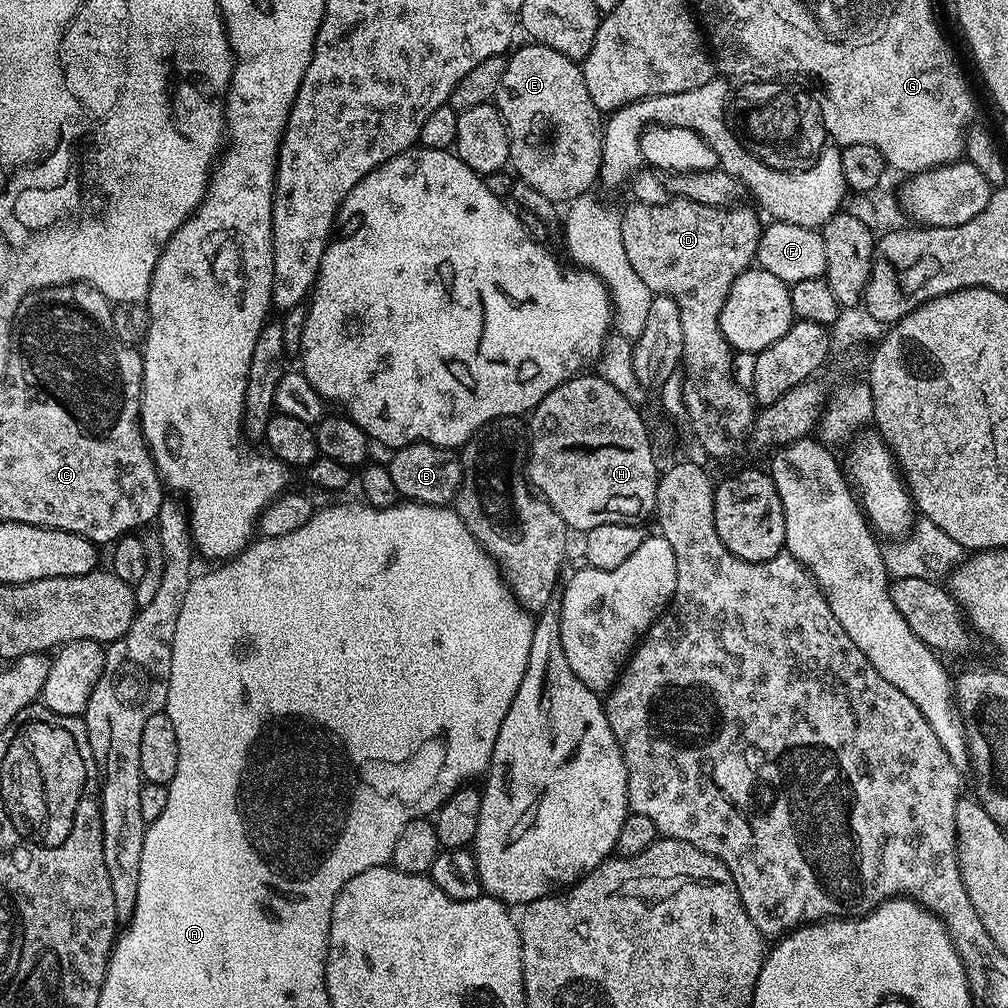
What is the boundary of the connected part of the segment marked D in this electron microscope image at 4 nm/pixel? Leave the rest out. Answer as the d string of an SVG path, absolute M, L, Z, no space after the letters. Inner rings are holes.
M669 198L662 205L630 204L620 216L622 246L626 246L626 258L630 258L630 266L634 266L638 278L646 282L650 291L658 296L674 298L674 302L678 302L678 312L682 314L682 377L686 420L692 423L696 431L694 440L702 444L709 458L713 461L728 460L749 439L754 419L754 397L733 376L734 353L720 329L720 315L726 294L730 294L730 286L734 286L734 278L753 267L762 220L750 209L741 206L715 208L702 202L679 198Z

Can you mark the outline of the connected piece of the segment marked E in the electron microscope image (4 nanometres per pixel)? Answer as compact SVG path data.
M527 43L507 57L506 74L502 74L502 86L498 86L494 101L508 131L510 164L516 167L515 175L534 186L538 194L546 194L553 202L571 202L591 193L592 183L600 179L605 121L598 106L594 106L594 98L590 98L590 90L586 90L583 67L550 46Z

